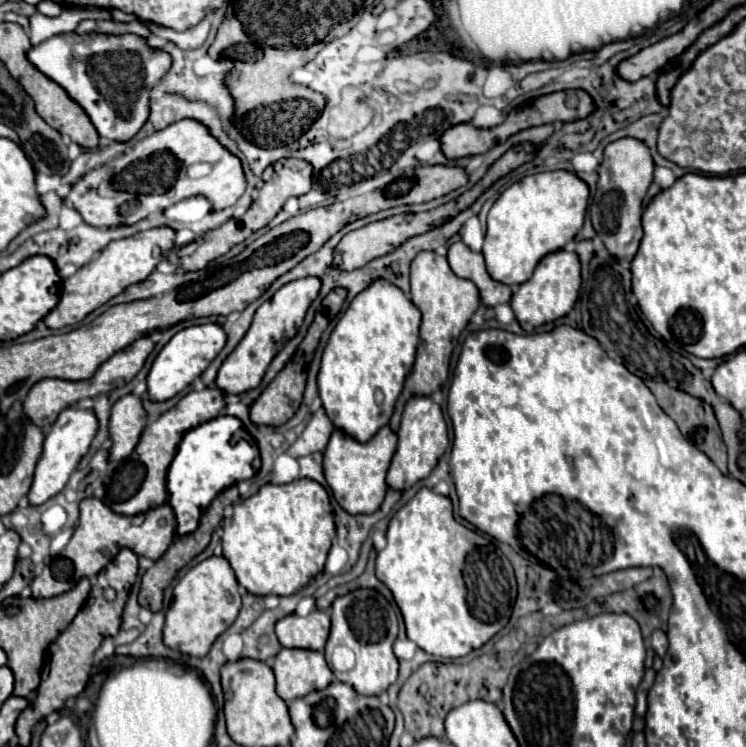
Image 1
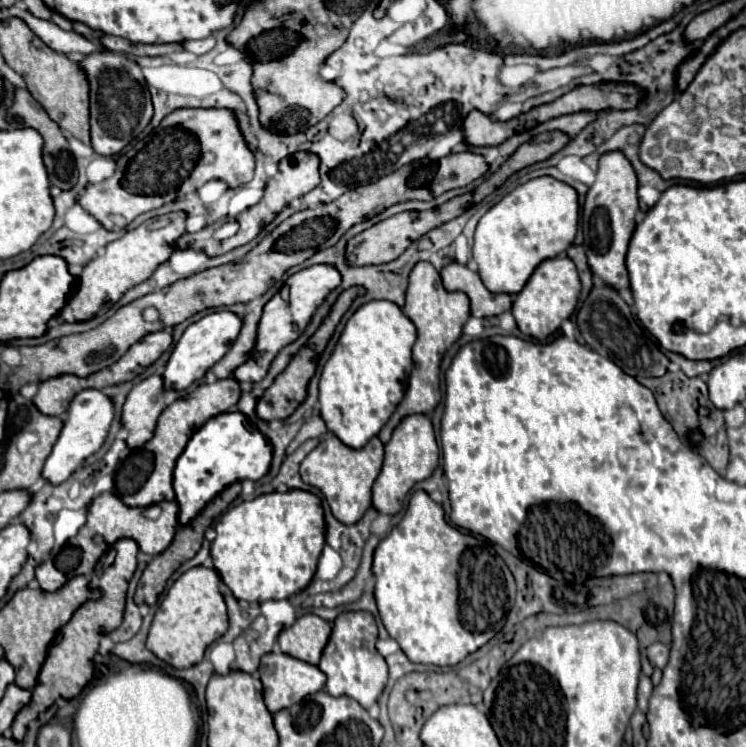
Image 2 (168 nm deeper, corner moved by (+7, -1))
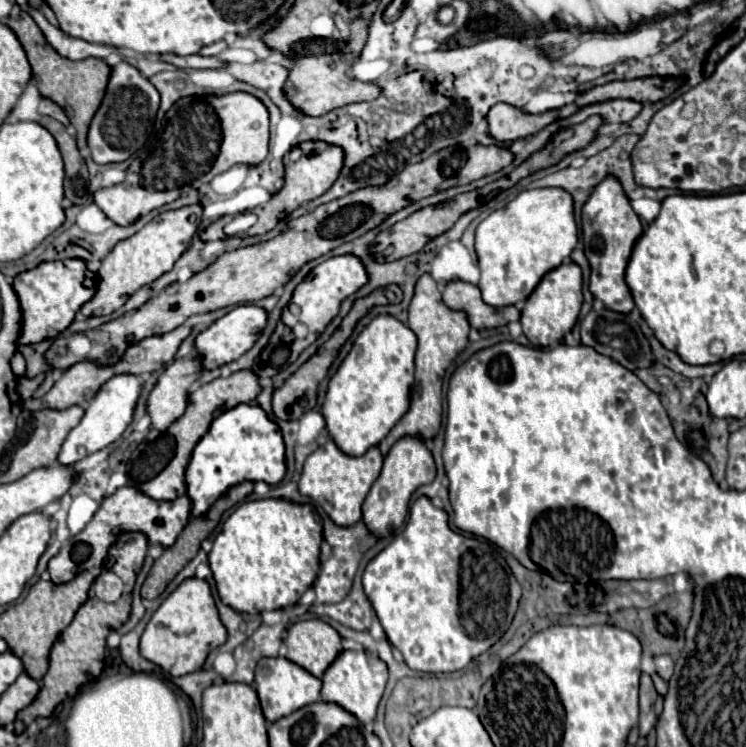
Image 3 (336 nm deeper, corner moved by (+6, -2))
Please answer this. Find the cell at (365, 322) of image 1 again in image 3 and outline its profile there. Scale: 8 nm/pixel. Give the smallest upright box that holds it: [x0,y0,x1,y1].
[321,315,415,457]

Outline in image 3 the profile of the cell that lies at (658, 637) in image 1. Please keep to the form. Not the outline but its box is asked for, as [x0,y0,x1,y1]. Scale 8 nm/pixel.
[655,655,673,681]

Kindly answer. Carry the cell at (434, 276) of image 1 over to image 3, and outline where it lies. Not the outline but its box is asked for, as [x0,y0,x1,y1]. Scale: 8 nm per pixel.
[379,275,469,455]

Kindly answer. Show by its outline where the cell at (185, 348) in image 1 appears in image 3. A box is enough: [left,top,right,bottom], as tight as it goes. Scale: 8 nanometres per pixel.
[195,305,267,369]

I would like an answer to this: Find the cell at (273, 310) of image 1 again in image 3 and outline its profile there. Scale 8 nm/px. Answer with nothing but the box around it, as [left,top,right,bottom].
[291,255,369,335]

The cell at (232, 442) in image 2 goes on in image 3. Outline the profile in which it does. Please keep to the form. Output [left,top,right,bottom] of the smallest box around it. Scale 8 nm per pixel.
[185,405,285,515]

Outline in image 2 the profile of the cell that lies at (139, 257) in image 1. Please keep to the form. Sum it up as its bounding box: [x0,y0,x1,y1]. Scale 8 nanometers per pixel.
[58,212,184,322]

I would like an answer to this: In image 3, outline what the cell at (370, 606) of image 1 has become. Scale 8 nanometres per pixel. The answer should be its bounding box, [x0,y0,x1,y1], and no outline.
[321,651,389,723]

